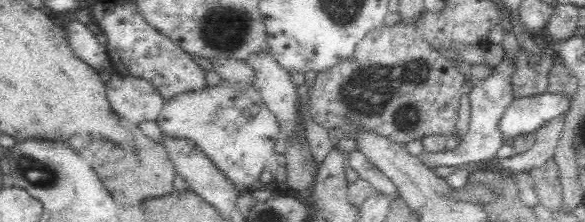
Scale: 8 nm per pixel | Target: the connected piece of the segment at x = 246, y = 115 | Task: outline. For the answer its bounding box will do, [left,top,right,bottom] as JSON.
[156,79,280,192]

